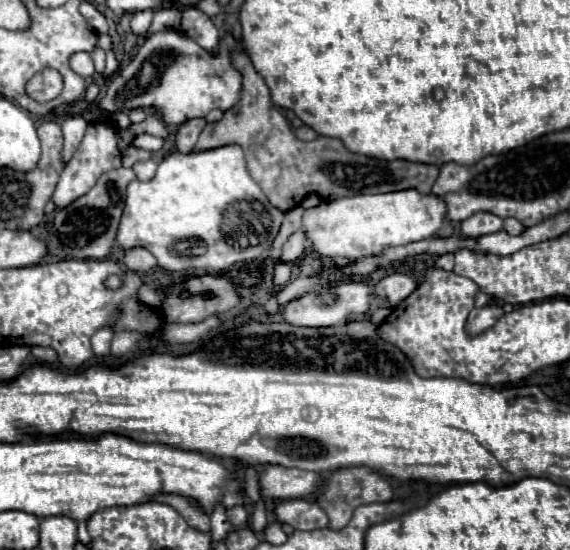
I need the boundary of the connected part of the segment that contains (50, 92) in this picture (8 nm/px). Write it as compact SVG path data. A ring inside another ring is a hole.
M53 69L37 73L27 83L27 95L35 97L35 101L51 101L61 93L61 89L63 89L63 79Z

